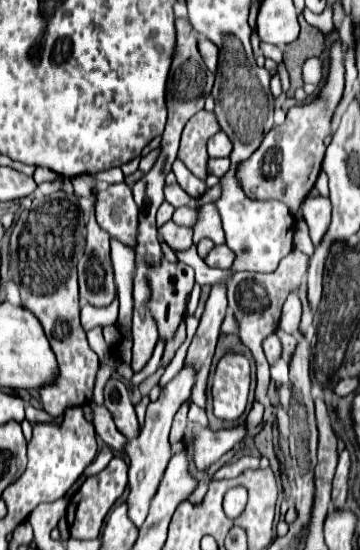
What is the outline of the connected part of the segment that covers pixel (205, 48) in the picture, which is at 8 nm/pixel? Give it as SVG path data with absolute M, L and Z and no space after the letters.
M202 39L198 43L198 49L200 49L200 55L202 55L206 67L212 73L216 73L216 69L218 69L218 49L214 49L214 45L210 45L210 41L202 41Z

